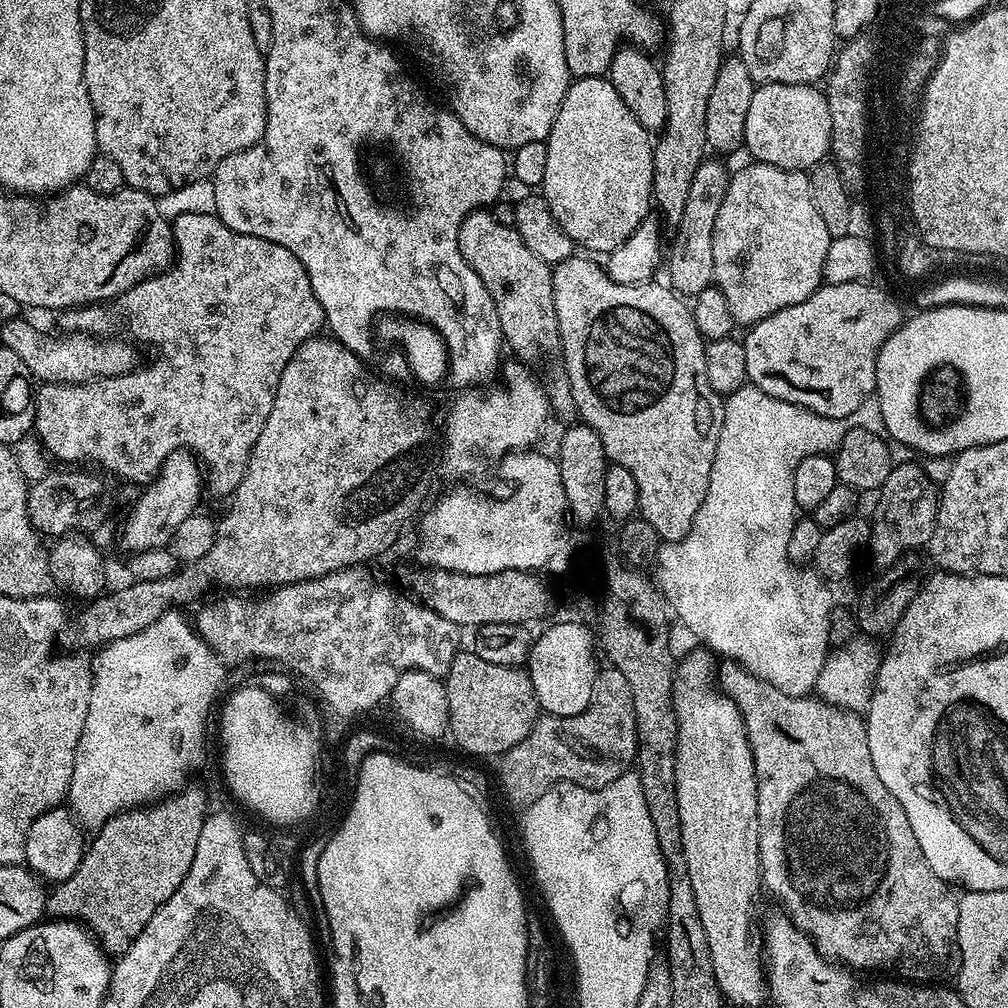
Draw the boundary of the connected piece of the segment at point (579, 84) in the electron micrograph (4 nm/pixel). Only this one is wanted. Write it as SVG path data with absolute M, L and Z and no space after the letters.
M582 76L573 79L571 83L569 83L546 141L548 152L546 148L546 155L542 160L544 170L542 195L544 199L548 201L550 207L552 207L552 213L556 215L556 221L559 222L560 227L564 229L564 233L577 245L585 244L585 246L589 248L589 250L587 249L589 253L604 252L603 254L610 254L618 246L622 246L622 242L626 242L626 238L630 238L630 234L634 234L634 230L638 230L638 226L650 215L651 208L648 207L653 207L654 204L652 179L654 178L655 155L653 137L651 140L648 136L651 136L649 129L640 123L639 118L636 117L631 106L620 97L620 91L616 89L611 79L605 78L604 76Z

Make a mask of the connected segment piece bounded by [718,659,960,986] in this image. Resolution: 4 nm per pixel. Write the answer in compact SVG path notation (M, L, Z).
M725 659L724 665L720 668L720 684L718 688L723 695L735 704L740 715L744 718L744 732L748 736L748 745L752 751L752 761L754 762L754 770L756 771L756 803L760 810L760 859L762 861L762 884L765 889L768 888L776 895L776 900L780 904L784 904L782 908L783 915L787 916L792 924L799 932L804 933L809 940L812 941L817 952L821 956L832 962L839 962L845 969L856 970L852 968L861 968L864 972L880 972L876 974L884 974L888 971L893 977L899 978L904 982L919 982L924 986L936 986L941 982L948 982L951 978L960 975L960 947L958 946L958 906L960 901L957 893L950 887L948 881L938 878L938 874L934 874L934 870L930 870L930 862L926 862L926 854L922 854L922 846L918 846L918 838L914 838L914 830L910 830L910 818L906 818L906 810L902 810L902 806L898 802L898 798L894 798L894 794L890 794L890 790L886 790L886 786L882 786L882 778L878 778L878 770L874 770L874 762L870 758L870 746L868 745L868 729L865 721L861 719L857 713L849 712L843 708L837 708L834 704L828 704L826 701L817 698L815 695L807 696L791 696L790 694L782 694L782 690L778 690L774 686L770 686L770 682L760 680L752 672L748 672L741 664L737 664L735 660Z

